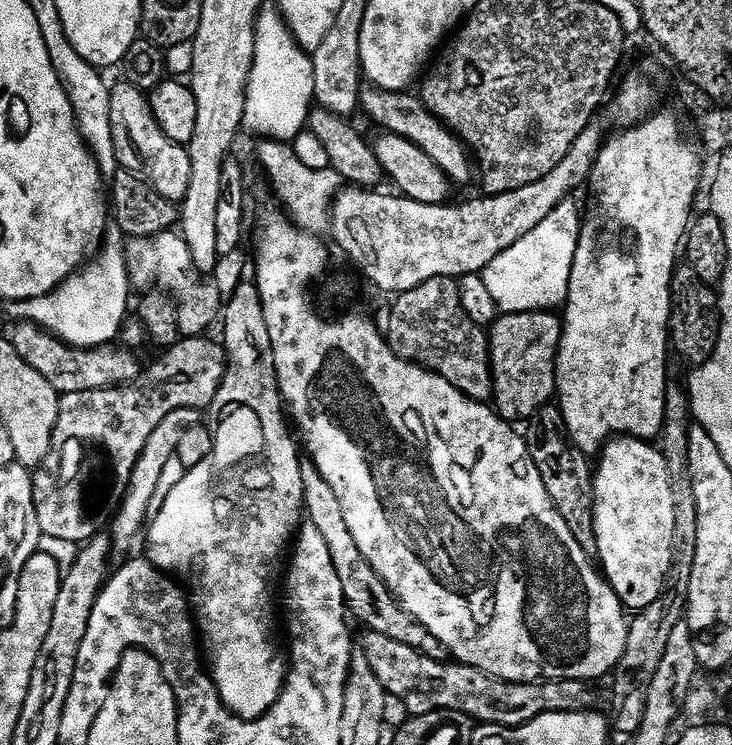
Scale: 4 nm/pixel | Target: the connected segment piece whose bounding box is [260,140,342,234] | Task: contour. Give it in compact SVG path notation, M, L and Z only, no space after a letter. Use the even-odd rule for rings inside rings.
M264 140L260 148L260 164L264 167L264 172L268 175L268 180L272 183L272 188L276 191L278 199L284 203L283 211L287 213L293 224L301 228L303 232L313 234L324 234L329 231L332 222L332 208L334 201L341 191L342 181L338 173L332 171L331 167L324 166L324 169L311 168L298 153L292 149L293 145L279 140Z

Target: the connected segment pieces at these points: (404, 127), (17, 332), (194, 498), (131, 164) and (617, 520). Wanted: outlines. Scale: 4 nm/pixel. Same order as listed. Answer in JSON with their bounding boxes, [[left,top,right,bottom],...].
[[359,84,478,185],[11,324,132,394],[146,376,306,722],[110,82,190,202],[594,438,676,613]]

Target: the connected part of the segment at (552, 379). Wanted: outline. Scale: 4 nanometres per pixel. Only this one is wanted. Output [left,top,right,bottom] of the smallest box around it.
[488,311,563,422]

